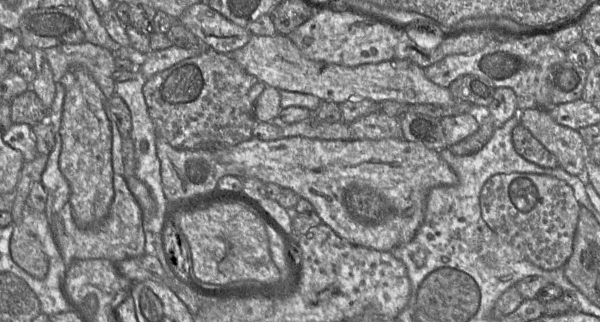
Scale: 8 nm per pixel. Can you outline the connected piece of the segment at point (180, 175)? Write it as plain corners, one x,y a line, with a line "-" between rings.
157,134
156,152
160,160
164,195
172,208
185,202
200,201
219,193
218,181
226,175
242,178
242,173
236,165
219,162
213,150
179,150
172,147
161,135

